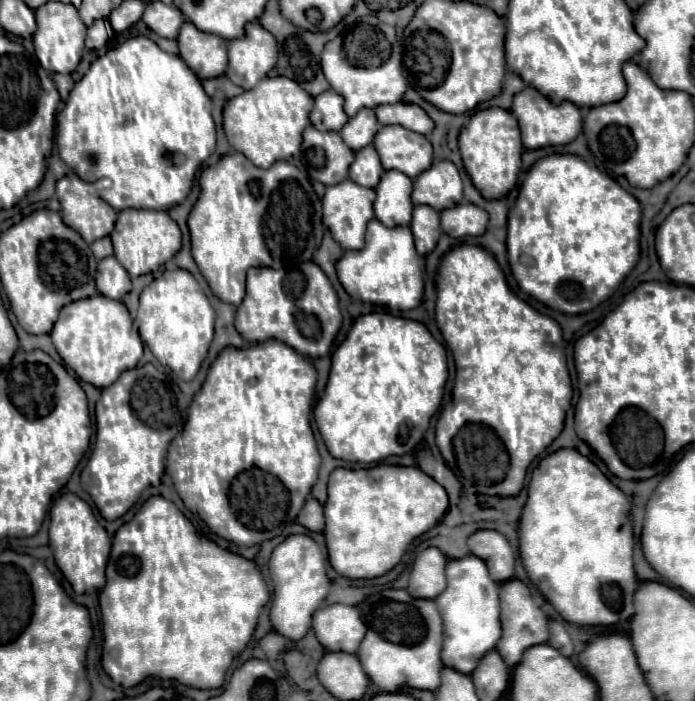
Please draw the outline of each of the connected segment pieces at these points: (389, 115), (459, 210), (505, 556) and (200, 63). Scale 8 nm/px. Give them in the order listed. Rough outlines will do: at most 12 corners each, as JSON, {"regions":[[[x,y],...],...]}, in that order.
{"regions":[[[417,104],[377,106],[383,126],[431,134],[435,122]],[[471,202],[441,212],[449,236],[481,236],[487,212]],[[477,530],[467,544],[495,582],[513,578],[515,554],[501,532]],[[185,22],[179,56],[201,78],[227,68],[227,40]]]}

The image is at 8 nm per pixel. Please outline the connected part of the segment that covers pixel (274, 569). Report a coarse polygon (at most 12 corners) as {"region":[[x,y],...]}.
{"region":[[287,536],[271,554],[273,628],[301,640],[329,578],[317,542]]}

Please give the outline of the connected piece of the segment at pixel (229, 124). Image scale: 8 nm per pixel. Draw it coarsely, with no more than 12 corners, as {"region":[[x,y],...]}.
{"region":[[263,78],[223,108],[229,144],[269,168],[301,150],[313,98]]}

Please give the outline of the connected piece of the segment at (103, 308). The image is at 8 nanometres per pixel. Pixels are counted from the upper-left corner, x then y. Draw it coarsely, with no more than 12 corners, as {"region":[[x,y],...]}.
{"region":[[101,294],[63,306],[51,340],[97,388],[135,368],[127,306]]}

